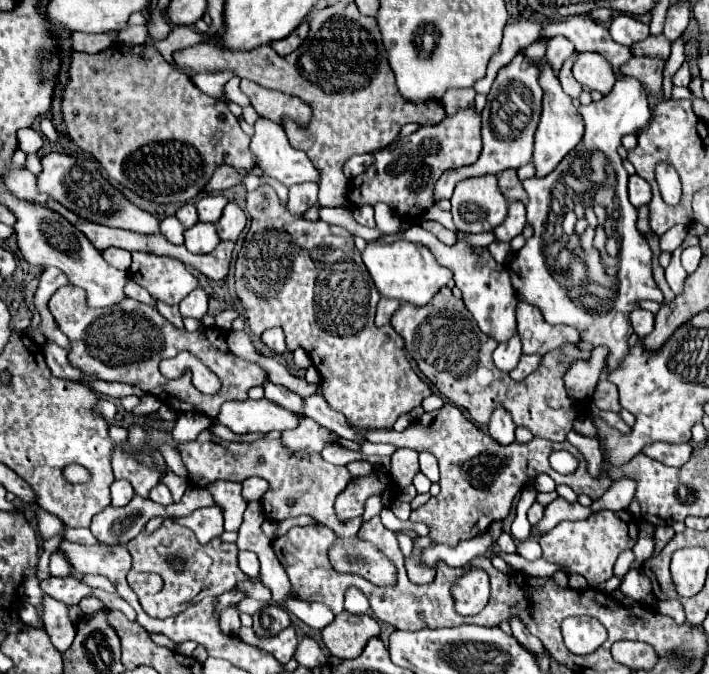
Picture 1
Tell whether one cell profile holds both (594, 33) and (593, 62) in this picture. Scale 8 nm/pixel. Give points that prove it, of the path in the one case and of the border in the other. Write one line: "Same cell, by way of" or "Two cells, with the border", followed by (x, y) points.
Two cells, with the border (577, 53), (595, 52), (605, 57), (605, 59), (607, 59), (607, 61), (611, 64), (611, 67), (613, 68), (616, 80)

